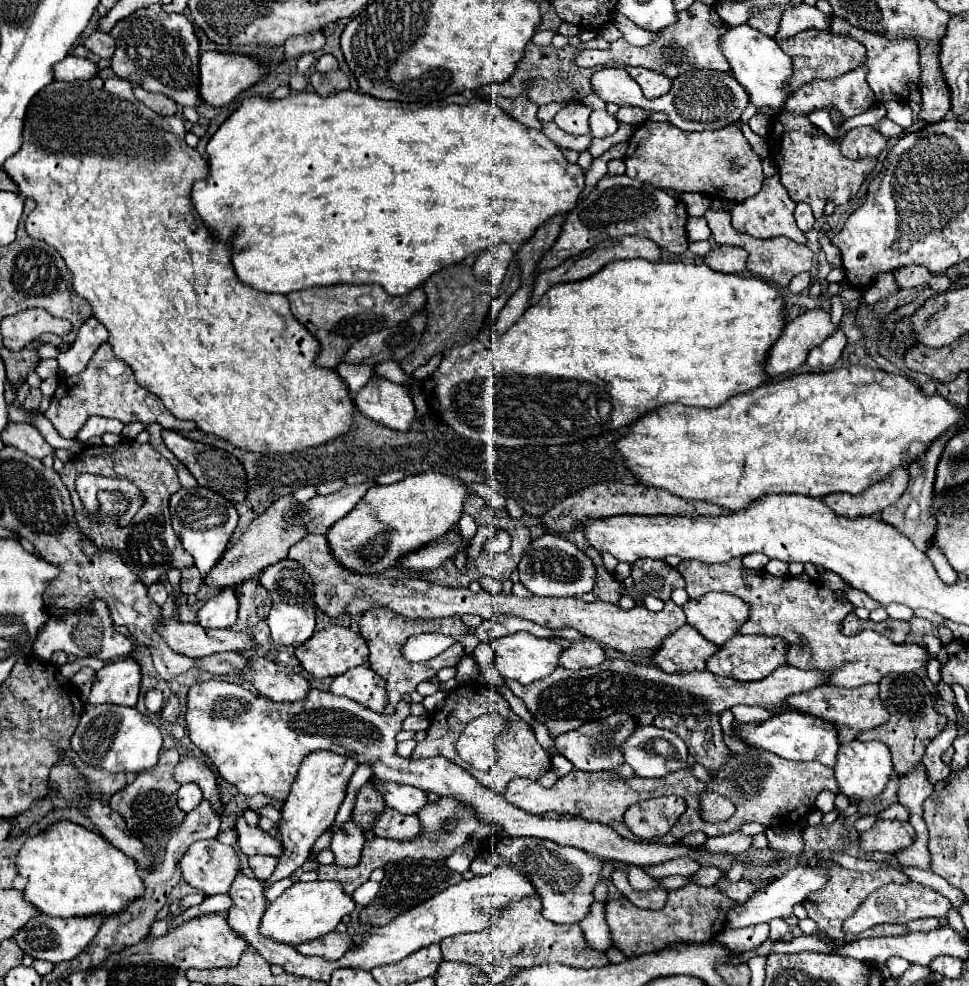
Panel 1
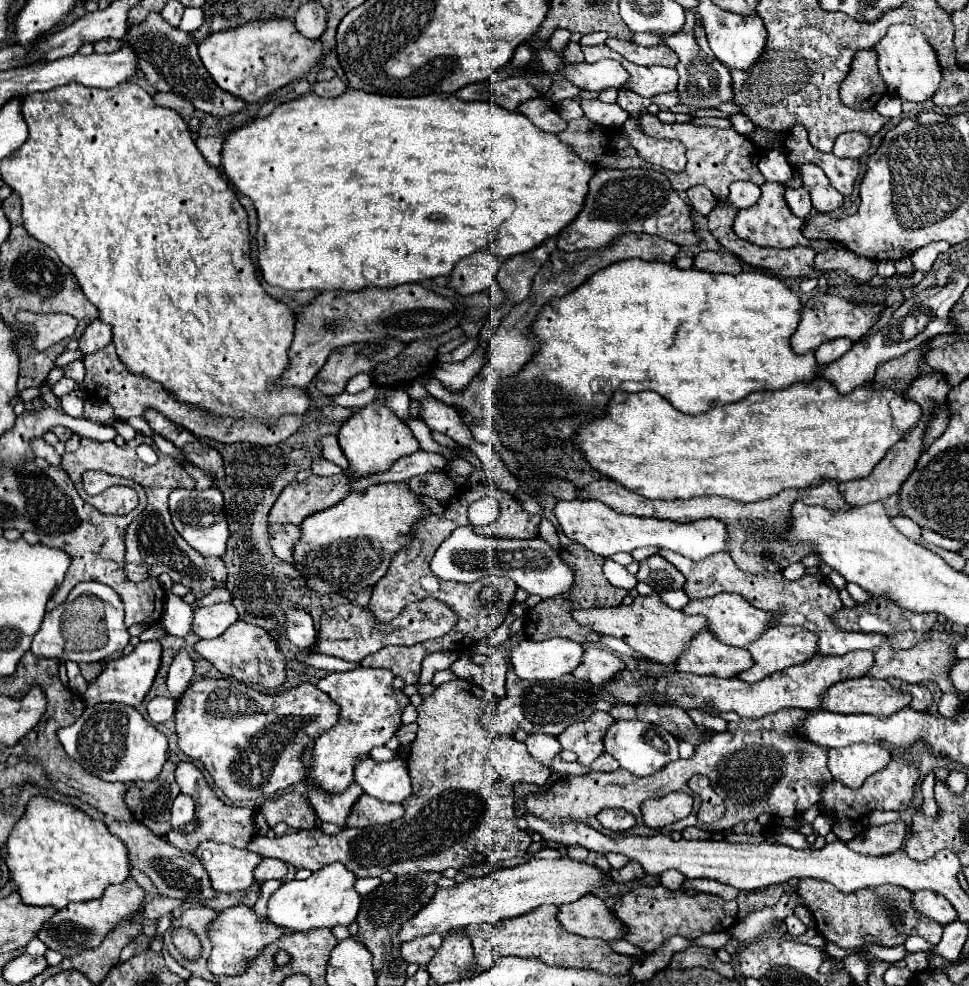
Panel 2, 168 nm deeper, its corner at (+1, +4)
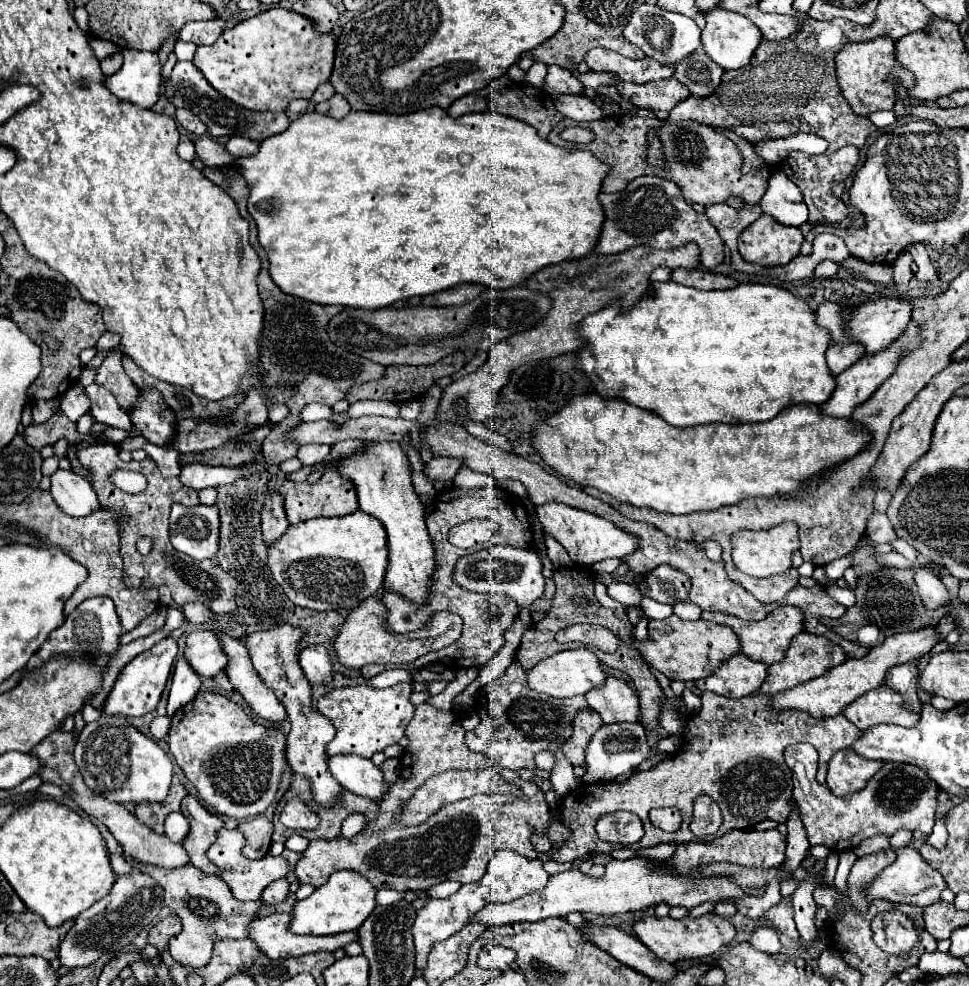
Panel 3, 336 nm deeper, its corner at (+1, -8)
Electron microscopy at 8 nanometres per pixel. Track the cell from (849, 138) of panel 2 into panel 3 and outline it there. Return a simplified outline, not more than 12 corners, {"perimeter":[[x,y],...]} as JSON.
{"perimeter":[[858,148],[794,152],[778,168],[802,190],[810,224],[848,216],[832,182],[846,180]]}

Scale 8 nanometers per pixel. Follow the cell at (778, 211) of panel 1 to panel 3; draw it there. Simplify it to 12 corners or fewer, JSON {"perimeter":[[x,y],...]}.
{"perimeter":[[762,214],[740,234],[752,264],[784,266],[798,256],[800,228]]}

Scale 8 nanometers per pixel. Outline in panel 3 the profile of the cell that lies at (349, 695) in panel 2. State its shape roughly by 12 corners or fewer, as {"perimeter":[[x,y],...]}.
{"perimeter":[[412,684],[342,686],[318,700],[326,756],[372,758],[414,716]]}

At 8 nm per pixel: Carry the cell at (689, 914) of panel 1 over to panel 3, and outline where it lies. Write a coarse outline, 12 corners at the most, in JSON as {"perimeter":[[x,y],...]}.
{"perimeter":[[714,912],[648,916],[634,932],[660,960],[712,956],[736,936]]}

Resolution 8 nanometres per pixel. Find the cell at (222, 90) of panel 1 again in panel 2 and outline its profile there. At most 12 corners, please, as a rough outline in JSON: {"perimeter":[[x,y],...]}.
{"perimeter":[[282,16],[214,32],[220,88],[260,102],[318,66],[322,42]]}

